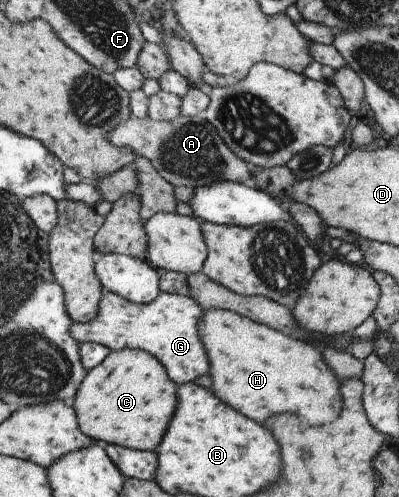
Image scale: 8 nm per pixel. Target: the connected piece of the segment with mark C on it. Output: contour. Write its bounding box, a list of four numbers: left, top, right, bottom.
[72,348,179,451]

